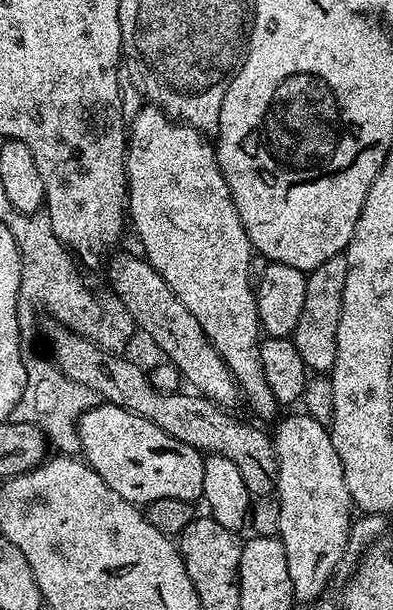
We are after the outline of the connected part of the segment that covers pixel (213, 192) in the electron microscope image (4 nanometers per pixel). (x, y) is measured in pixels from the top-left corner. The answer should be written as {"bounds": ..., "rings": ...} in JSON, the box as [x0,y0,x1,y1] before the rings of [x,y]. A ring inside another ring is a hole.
{"bounds":[126,106,280,421],"rings":[[[157,106],[145,107],[146,108],[139,110],[138,117],[136,117],[135,120],[132,120],[132,123],[129,125],[128,139],[126,142],[126,179],[128,181],[129,223],[132,225],[132,228],[134,224],[134,232],[138,235],[139,242],[142,243],[143,250],[141,249],[141,251],[144,253],[144,259],[156,269],[160,274],[160,278],[164,278],[164,282],[168,282],[168,286],[174,291],[176,298],[180,298],[180,302],[184,302],[184,306],[188,306],[192,318],[196,318],[196,322],[200,322],[204,334],[210,339],[214,349],[222,355],[222,360],[228,366],[228,370],[234,375],[234,381],[238,384],[241,399],[243,401],[246,399],[247,406],[259,416],[259,418],[257,417],[259,421],[270,419],[273,421],[275,417],[279,415],[280,405],[276,398],[276,394],[272,394],[272,386],[268,386],[268,378],[264,378],[258,306],[256,304],[256,288],[252,283],[252,276],[250,280],[250,259],[255,259],[256,253],[254,247],[250,244],[250,239],[244,230],[244,226],[240,222],[240,216],[234,205],[234,199],[230,193],[228,182],[222,173],[222,168],[218,165],[218,153],[215,145],[211,143],[211,141],[209,144],[209,142],[206,141],[209,139],[207,139],[203,133],[199,132],[198,129],[191,128],[190,125],[183,124],[177,120],[171,120],[161,108]]]}

